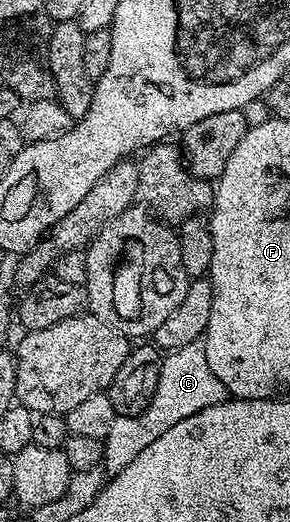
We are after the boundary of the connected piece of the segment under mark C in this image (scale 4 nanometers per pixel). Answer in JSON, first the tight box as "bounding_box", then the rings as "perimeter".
{"bounding_box":[102,340,228,477],"perimeter":[[[202,340],[189,342],[189,346],[172,348],[163,356],[161,378],[157,378],[157,390],[153,390],[153,398],[149,398],[149,406],[136,416],[116,416],[109,434],[103,439],[102,469],[108,477],[121,474],[141,450],[146,450],[152,442],[157,442],[161,434],[165,434],[177,422],[197,414],[209,406],[217,406],[228,399],[227,387],[209,370],[209,362],[205,358],[205,346]]]}

